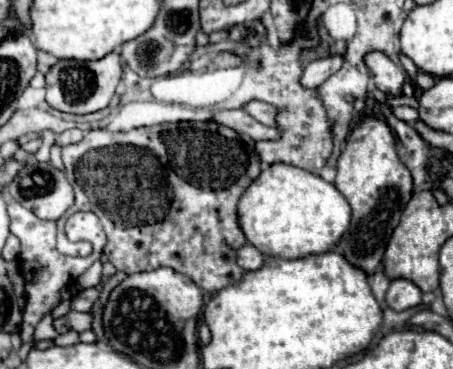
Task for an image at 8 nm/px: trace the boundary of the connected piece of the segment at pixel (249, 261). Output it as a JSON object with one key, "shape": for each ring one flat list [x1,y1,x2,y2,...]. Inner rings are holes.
{"shape":[[246,244,238,252,238,264,244,270,258,270,264,264,264,254,258,248,254,248,252,244]]}

